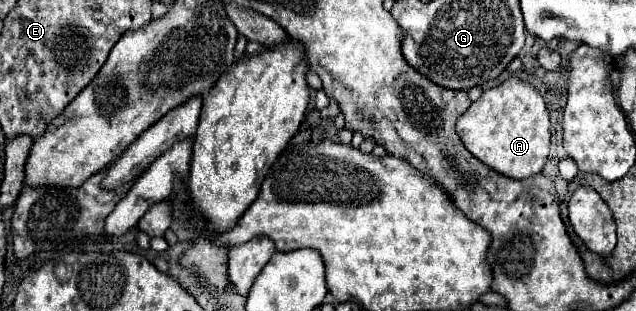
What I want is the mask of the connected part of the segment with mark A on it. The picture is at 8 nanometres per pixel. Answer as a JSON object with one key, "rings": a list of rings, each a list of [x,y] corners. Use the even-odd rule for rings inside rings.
{"rings":[[[518,77],[506,79],[474,101],[456,121],[456,133],[468,151],[494,171],[522,179],[542,171],[550,147],[550,117],[540,93]]]}

